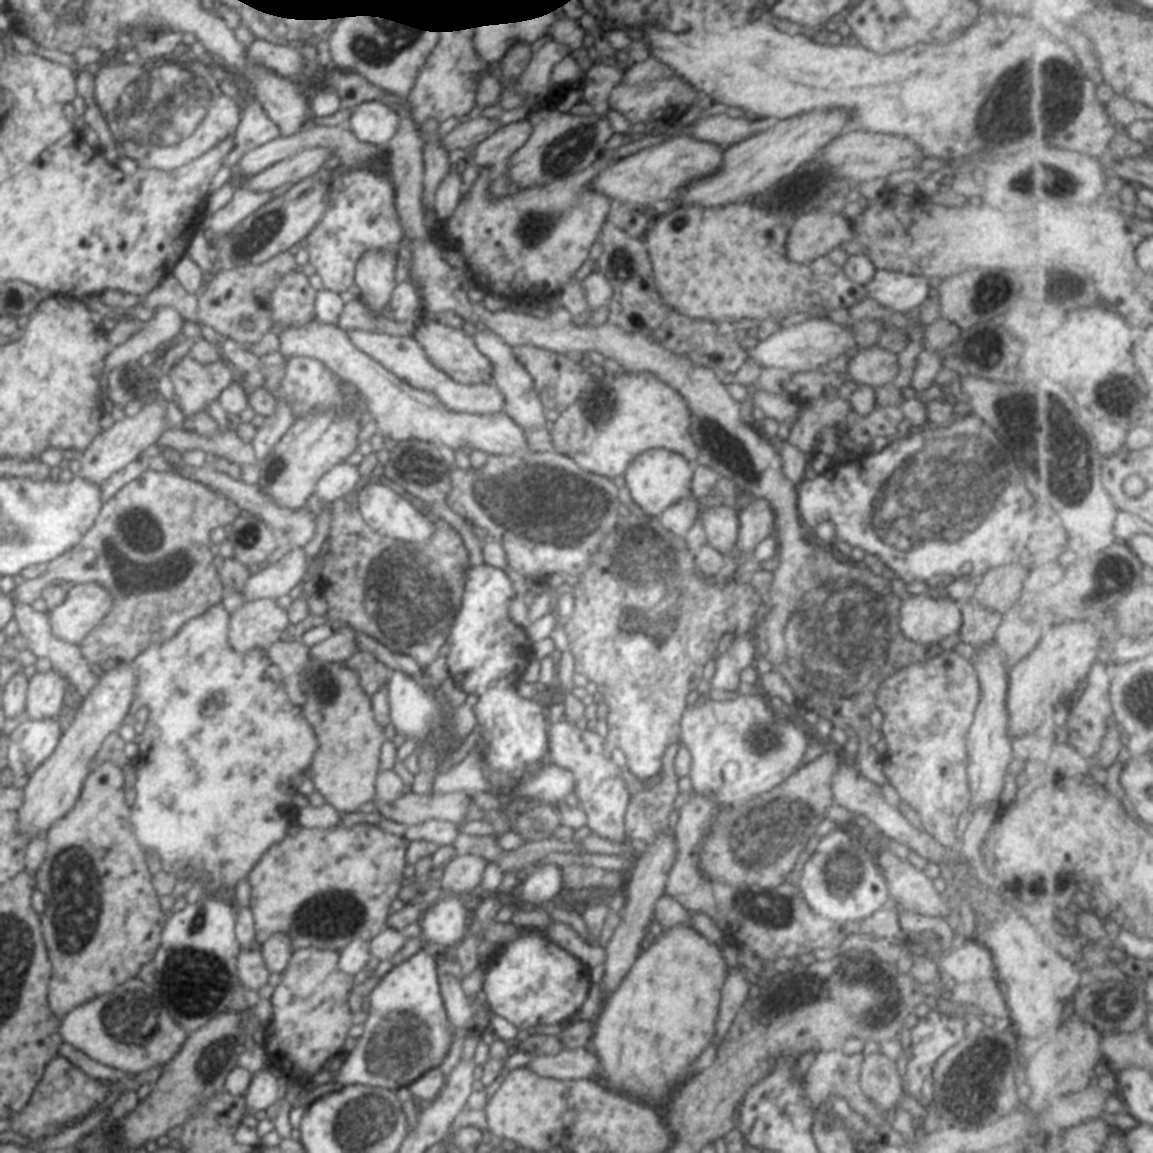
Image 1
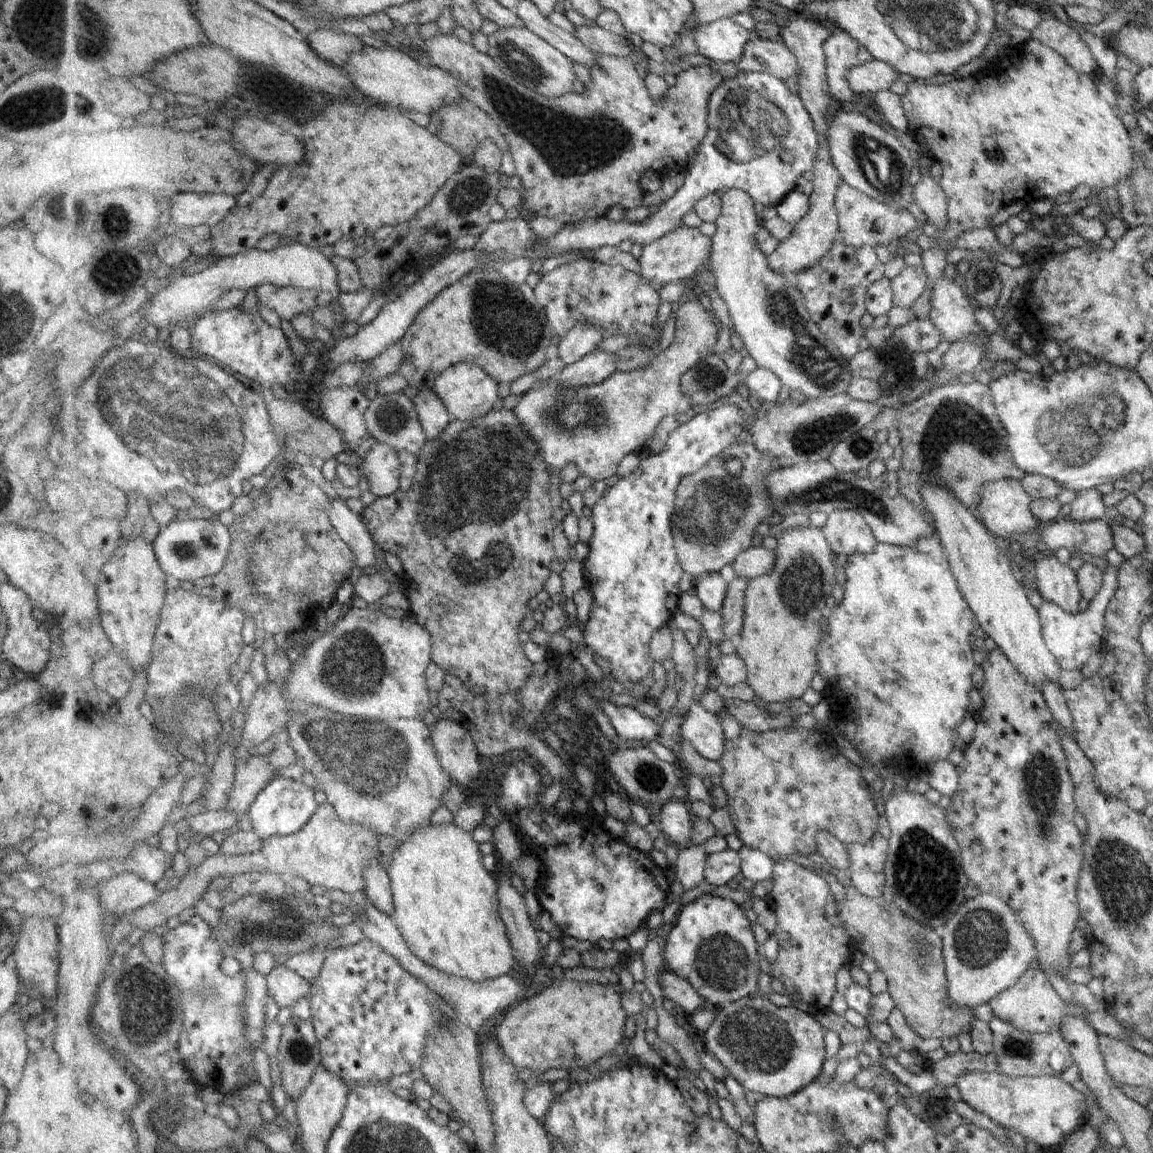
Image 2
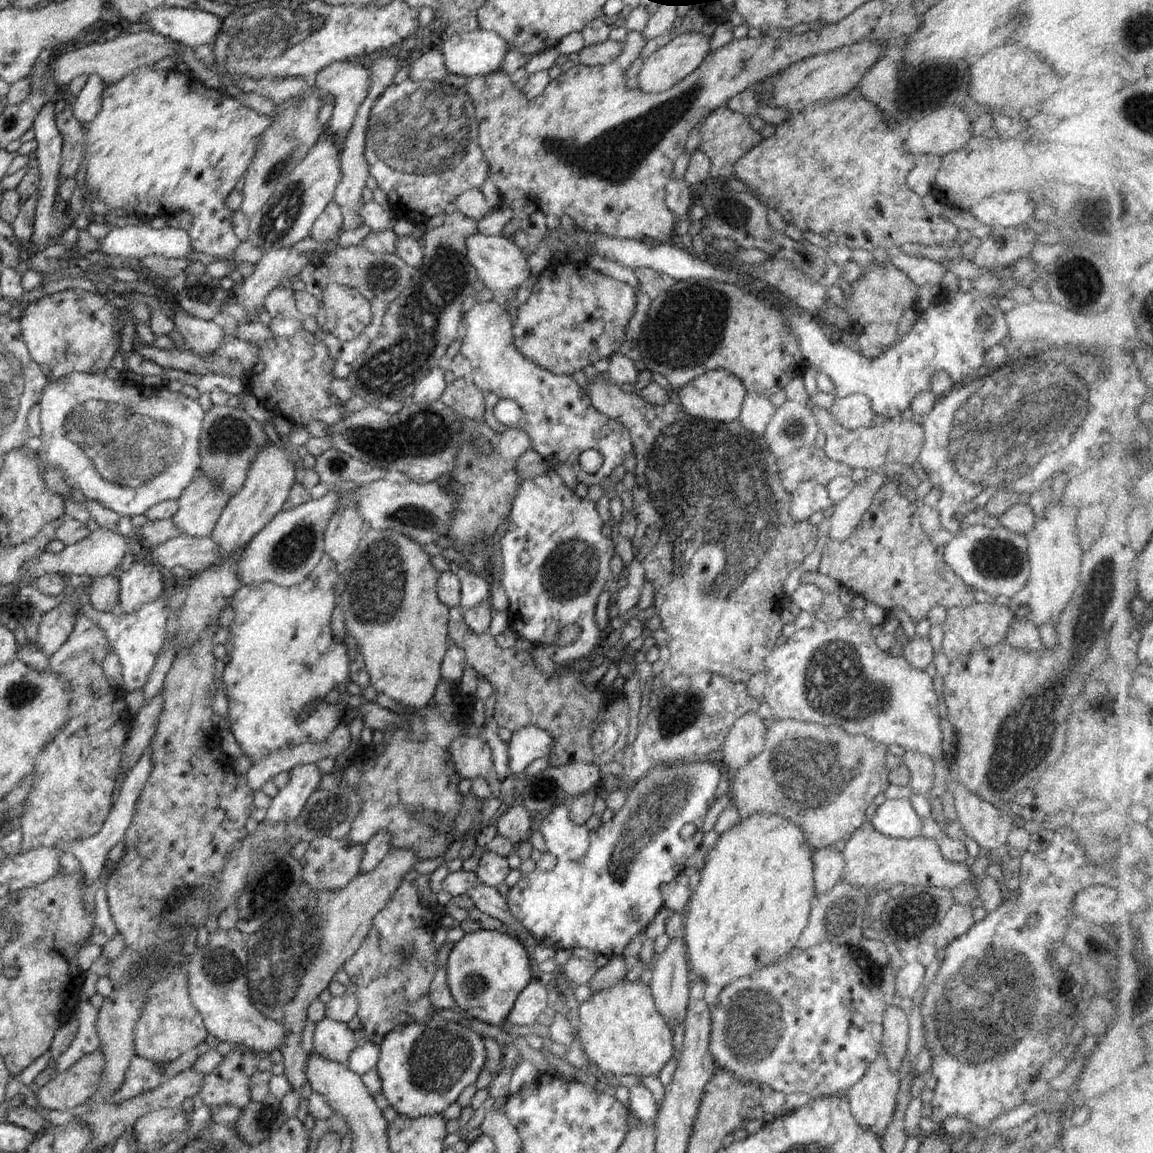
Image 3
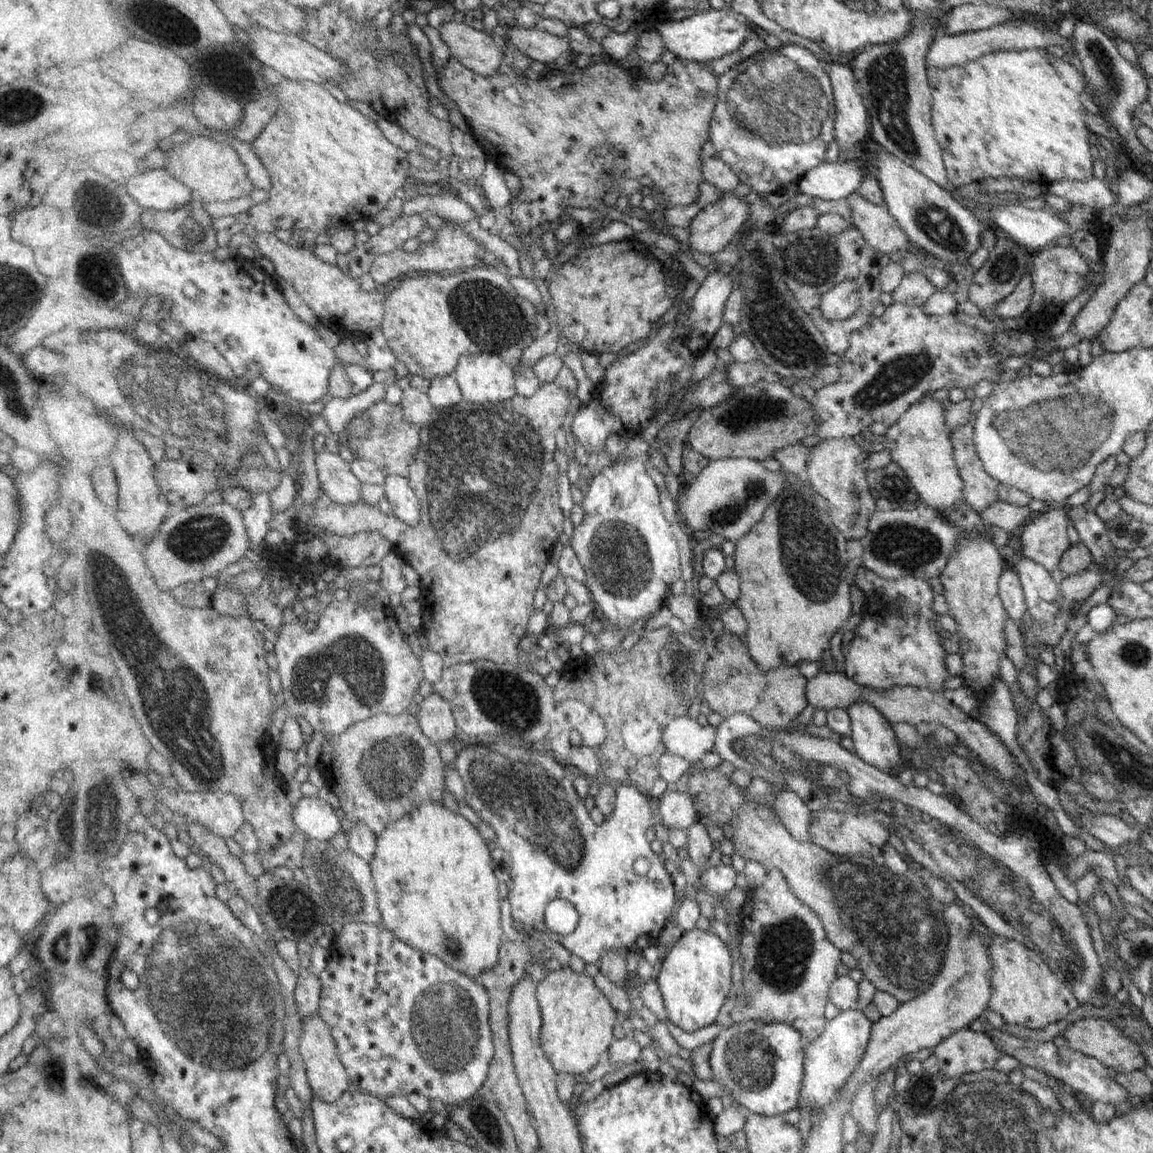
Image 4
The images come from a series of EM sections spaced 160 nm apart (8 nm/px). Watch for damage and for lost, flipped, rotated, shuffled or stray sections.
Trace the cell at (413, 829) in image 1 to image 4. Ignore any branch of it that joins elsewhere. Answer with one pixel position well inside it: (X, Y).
(1004, 880)

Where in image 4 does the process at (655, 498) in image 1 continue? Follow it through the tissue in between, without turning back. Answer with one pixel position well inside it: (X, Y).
(484, 378)

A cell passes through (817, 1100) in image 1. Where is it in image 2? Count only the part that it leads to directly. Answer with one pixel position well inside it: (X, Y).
(285, 986)

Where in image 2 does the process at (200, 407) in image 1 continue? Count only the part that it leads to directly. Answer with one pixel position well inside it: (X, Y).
(909, 283)

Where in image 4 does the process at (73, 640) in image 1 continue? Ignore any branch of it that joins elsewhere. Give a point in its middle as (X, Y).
(981, 491)

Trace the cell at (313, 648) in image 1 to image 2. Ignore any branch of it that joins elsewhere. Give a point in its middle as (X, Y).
(754, 562)

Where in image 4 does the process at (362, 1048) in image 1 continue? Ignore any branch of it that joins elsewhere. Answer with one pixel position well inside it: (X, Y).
(694, 981)

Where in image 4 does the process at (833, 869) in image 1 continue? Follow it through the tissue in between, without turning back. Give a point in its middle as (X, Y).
(313, 817)

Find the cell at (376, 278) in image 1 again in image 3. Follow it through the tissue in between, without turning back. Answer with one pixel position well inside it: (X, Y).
(417, 330)

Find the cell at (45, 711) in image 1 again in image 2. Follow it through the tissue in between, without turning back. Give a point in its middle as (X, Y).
(1057, 584)

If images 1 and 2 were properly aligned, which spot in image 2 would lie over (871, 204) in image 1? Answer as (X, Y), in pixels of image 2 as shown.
(237, 130)

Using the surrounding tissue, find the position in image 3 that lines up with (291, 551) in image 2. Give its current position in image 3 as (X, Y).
(898, 562)

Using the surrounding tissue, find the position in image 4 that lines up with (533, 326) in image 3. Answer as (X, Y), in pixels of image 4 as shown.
(652, 311)

